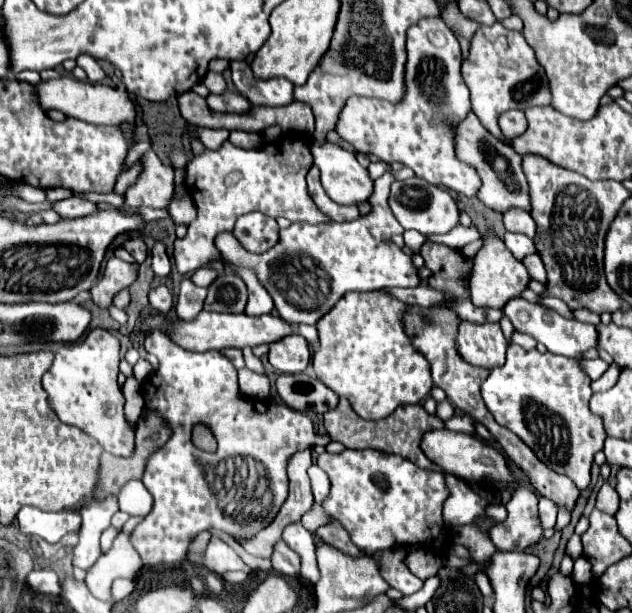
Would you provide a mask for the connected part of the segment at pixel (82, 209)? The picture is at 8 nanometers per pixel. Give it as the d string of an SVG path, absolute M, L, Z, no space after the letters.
M70 196L66 200L58 200L52 204L52 208L62 216L62 218L82 218L92 212L96 212L96 204L82 200L78 196Z

